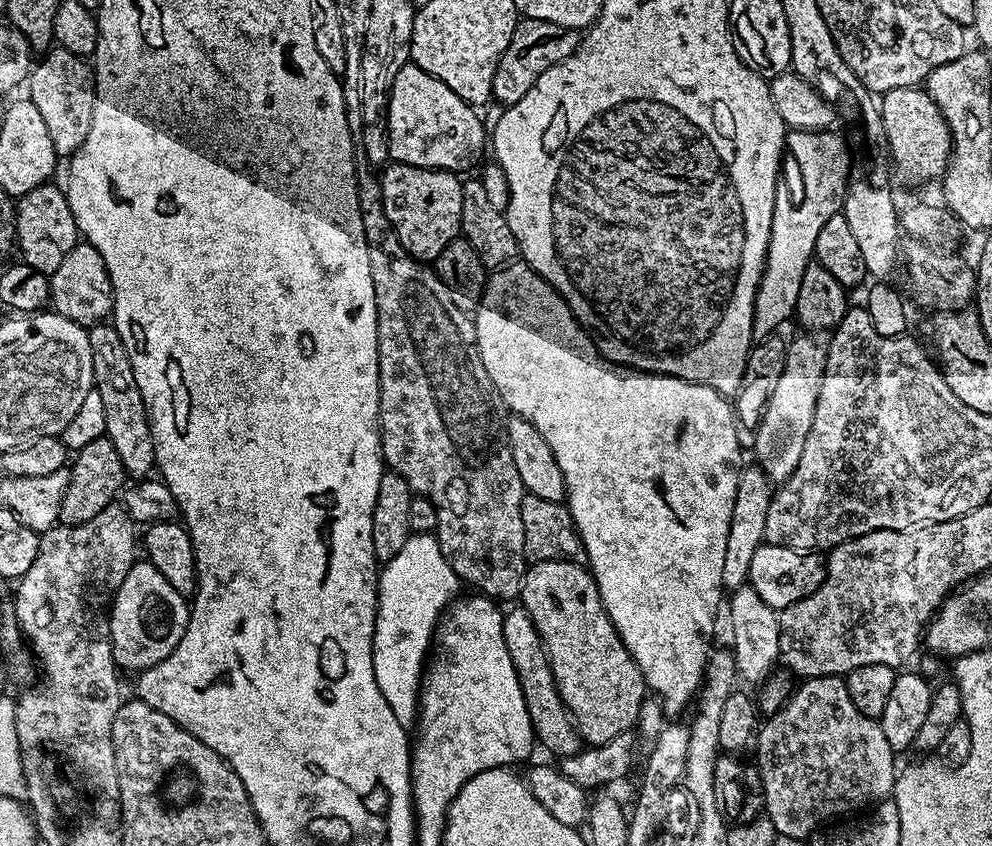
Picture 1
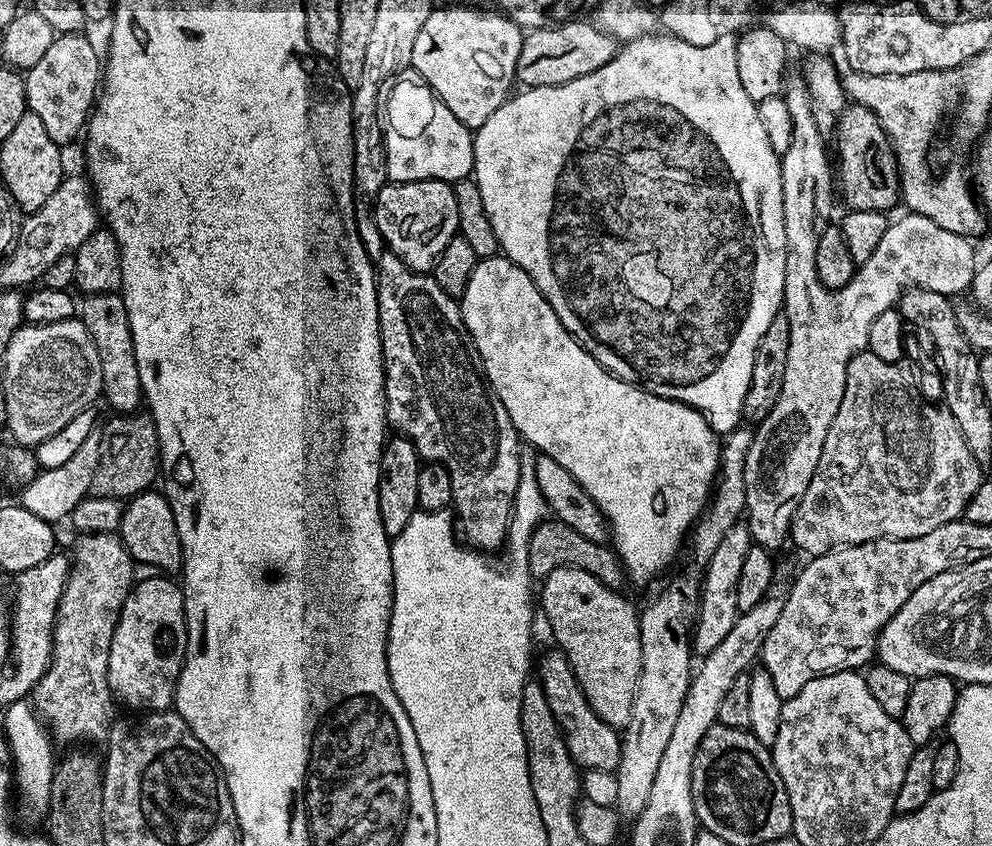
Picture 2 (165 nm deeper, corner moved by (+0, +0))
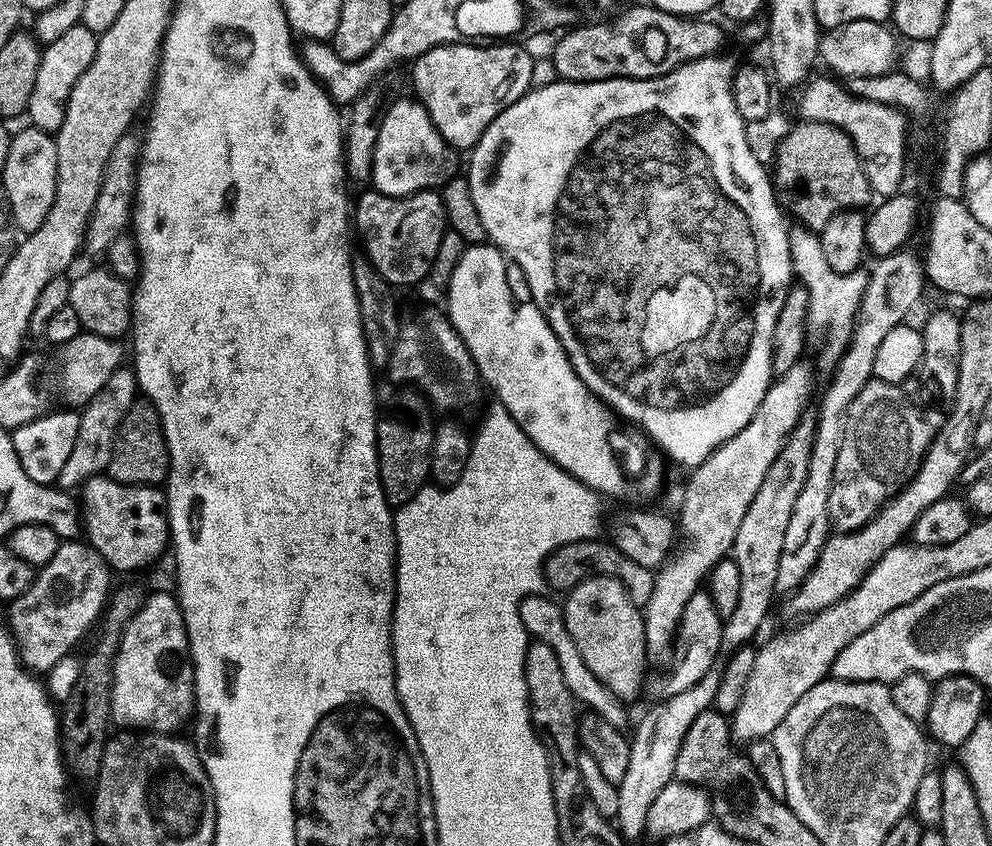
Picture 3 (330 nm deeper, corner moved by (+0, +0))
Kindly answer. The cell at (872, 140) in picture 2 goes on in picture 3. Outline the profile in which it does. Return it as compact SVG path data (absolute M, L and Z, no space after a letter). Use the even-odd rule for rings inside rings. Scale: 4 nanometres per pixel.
M801 119L799 123L785 136L779 137L774 167L770 172L770 179L778 193L781 209L789 213L792 211L800 219L797 221L803 227L813 230L824 228L826 222L830 222L830 218L834 218L836 212L867 209L873 203L874 193L864 173L864 167L860 165L860 155L852 145L852 139L842 129L826 122Z

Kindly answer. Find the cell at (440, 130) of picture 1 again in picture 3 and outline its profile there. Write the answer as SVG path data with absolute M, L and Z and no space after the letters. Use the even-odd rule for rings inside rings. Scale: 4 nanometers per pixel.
M393 99L378 130L371 187L387 196L409 196L415 192L439 189L457 175L456 156L442 134L438 134L434 122L430 122L430 114L419 100Z

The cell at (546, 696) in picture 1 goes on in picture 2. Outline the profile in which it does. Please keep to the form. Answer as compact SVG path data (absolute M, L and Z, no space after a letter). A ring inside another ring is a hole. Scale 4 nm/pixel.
M559 650L548 652L544 657L539 657L538 679L542 690L546 694L546 702L550 702L550 711L564 732L566 750L570 750L570 758L576 763L577 768L590 772L615 773L620 761L621 733L611 728L586 702L586 694L582 694L582 686L578 686L578 678L574 678L574 670L566 658L566 654Z

